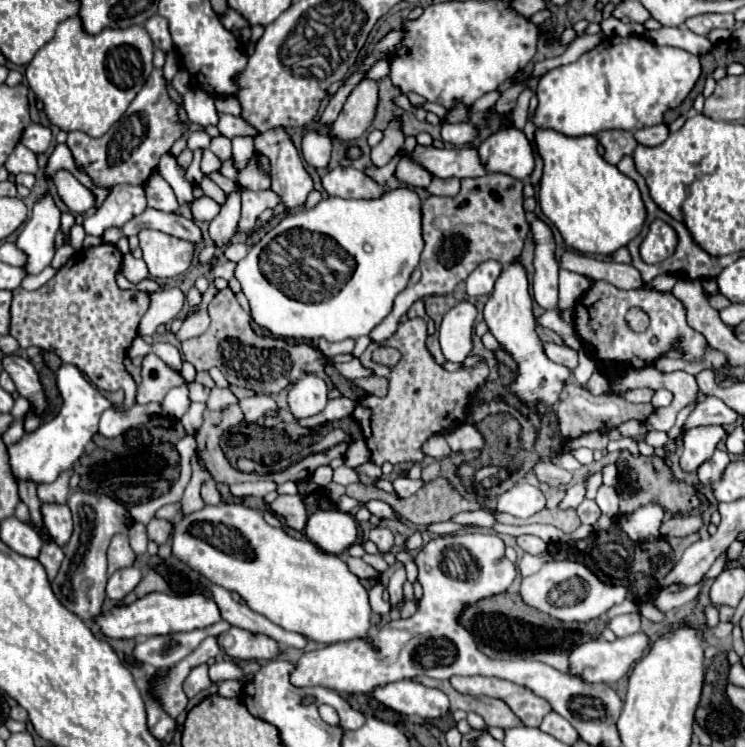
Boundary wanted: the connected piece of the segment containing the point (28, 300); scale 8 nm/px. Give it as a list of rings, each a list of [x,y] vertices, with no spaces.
[[[116,245],[80,249],[64,267],[38,291],[14,289],[10,335],[26,349],[30,345],[42,351],[54,351],[64,363],[76,365],[96,387],[106,391],[124,391],[122,409],[134,405],[136,383],[124,369],[124,357],[132,339],[138,335],[138,323],[148,311],[150,295],[142,291],[122,291],[116,275],[122,267],[122,253]]]

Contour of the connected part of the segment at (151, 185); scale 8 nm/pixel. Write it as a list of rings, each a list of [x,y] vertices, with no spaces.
[[[154,173],[144,183],[144,191],[146,191],[148,207],[158,209],[158,211],[166,211],[166,213],[176,213],[178,211],[178,201],[176,201],[176,195],[174,195],[172,187],[158,173]]]

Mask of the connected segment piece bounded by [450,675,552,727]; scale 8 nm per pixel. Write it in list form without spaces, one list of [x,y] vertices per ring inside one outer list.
[[[452,677],[450,679],[454,689],[468,695],[486,695],[494,699],[502,699],[512,713],[528,727],[538,727],[540,721],[552,711],[548,701],[532,693],[530,689],[516,685],[512,681],[504,681],[498,677]]]

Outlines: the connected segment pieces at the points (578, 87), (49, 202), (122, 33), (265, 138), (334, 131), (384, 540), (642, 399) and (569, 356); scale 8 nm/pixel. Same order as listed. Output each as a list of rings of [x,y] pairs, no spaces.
[[[604,37],[592,51],[584,53],[570,65],[548,71],[538,83],[538,109],[534,115],[536,127],[556,129],[564,135],[596,135],[604,129],[626,129],[636,131],[662,123],[668,109],[676,109],[692,91],[700,77],[700,59],[684,49],[658,47],[646,37]]]
[[[50,193],[34,203],[32,217],[22,229],[16,245],[28,253],[28,275],[38,275],[54,257],[54,235],[60,227],[60,209]]]
[[[76,15],[60,23],[56,37],[34,55],[26,69],[26,79],[36,97],[44,103],[44,111],[54,125],[64,131],[84,131],[90,137],[102,137],[124,115],[132,99],[146,83],[154,69],[152,55],[154,45],[144,27],[130,25],[126,29],[104,29],[98,35],[90,35],[84,31],[82,19]]]
[[[274,127],[274,129],[268,129],[264,133],[258,133],[254,137],[254,149],[256,149],[256,153],[268,157],[270,173],[272,173],[272,191],[276,191],[282,197],[282,203],[286,207],[304,205],[308,193],[312,191],[312,179],[310,179],[308,171],[304,169],[300,153],[298,153],[292,137],[288,135],[288,131],[284,127]]]
[[[362,79],[346,99],[338,119],[332,123],[330,135],[344,141],[358,139],[374,121],[378,107],[378,81]]]
[[[378,527],[372,529],[370,531],[370,541],[376,543],[380,553],[386,553],[386,551],[390,551],[394,547],[394,535],[388,529],[378,529]]]
[[[636,389],[636,391],[628,391],[628,393],[622,393],[624,399],[632,401],[632,403],[648,403],[652,399],[652,393],[650,389]]]
[[[544,343],[544,349],[554,363],[560,363],[560,365],[568,367],[570,371],[574,371],[578,367],[578,351],[564,347],[564,345],[554,345],[554,343]]]

